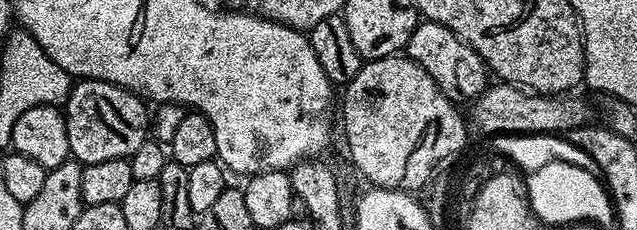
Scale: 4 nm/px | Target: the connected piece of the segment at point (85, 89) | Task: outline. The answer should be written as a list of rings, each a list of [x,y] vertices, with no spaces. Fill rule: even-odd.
[[[82,78],[71,88],[63,106],[70,156],[82,166],[110,159],[128,159],[149,137],[149,109],[135,93],[103,80]]]

